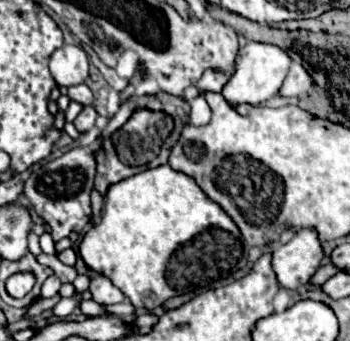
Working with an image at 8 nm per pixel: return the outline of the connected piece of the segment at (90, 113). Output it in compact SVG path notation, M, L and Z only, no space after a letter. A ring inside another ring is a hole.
M85 106L81 112L79 112L79 116L75 118L75 128L79 130L79 132L87 132L87 130L91 130L93 126L95 126L95 118L97 118L97 112L95 112L95 108L93 106Z

